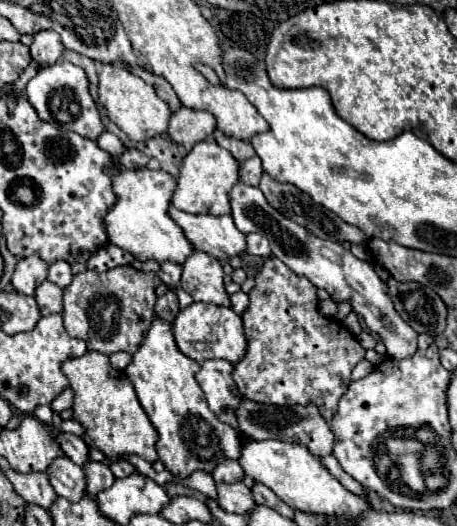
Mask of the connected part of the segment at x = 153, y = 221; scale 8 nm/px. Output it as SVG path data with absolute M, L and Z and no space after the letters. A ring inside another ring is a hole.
M115 163L113 167L105 167L105 173L111 177L113 193L117 197L113 209L105 215L105 231L107 231L109 243L129 251L141 261L155 259L159 263L163 261L183 263L191 255L193 245L185 239L183 231L167 215L167 205L175 191L175 179L161 169L133 171L119 163Z

